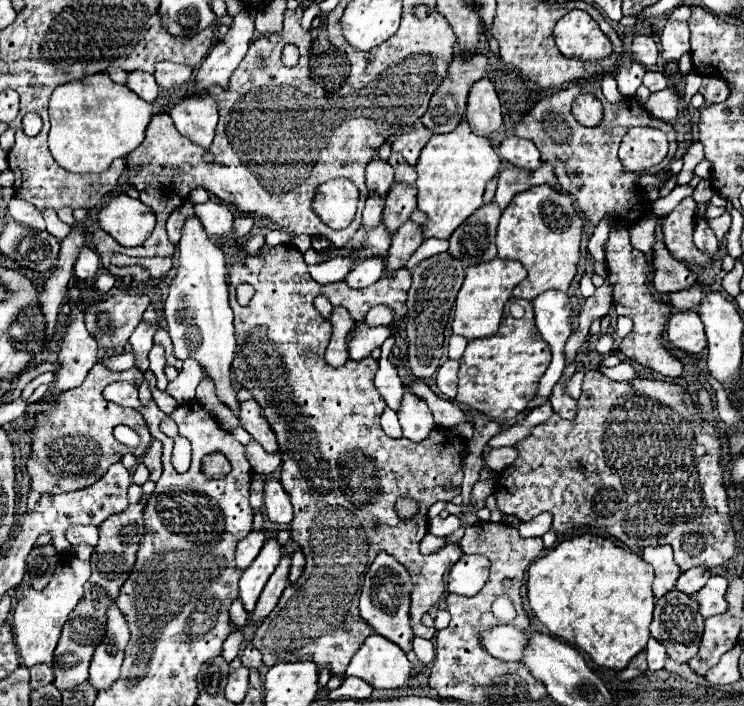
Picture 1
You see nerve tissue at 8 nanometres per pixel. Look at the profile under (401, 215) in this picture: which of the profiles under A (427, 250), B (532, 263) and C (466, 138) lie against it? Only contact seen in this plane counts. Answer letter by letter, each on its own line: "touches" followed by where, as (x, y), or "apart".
A: apart
B: apart
C: touches (416, 195)

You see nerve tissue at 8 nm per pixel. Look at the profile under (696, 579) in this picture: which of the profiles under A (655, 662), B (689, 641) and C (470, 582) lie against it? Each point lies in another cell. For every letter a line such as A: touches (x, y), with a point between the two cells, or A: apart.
A: apart
B: touches (682, 591)
C: apart

